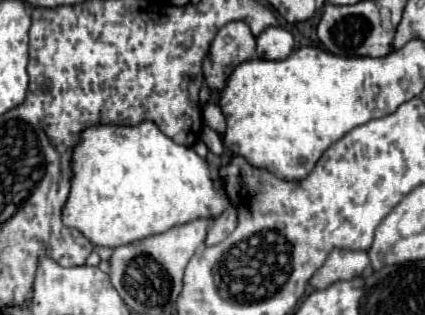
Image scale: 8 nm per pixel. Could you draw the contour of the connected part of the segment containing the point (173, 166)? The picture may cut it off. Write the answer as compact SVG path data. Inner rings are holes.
M148 120L138 126L92 126L90 130L84 130L80 144L74 148L72 170L72 190L62 218L66 226L80 230L96 246L116 248L162 234L196 218L214 220L230 204L222 190L214 188L206 158L198 156L188 146L176 144L172 138L162 134L154 122Z

